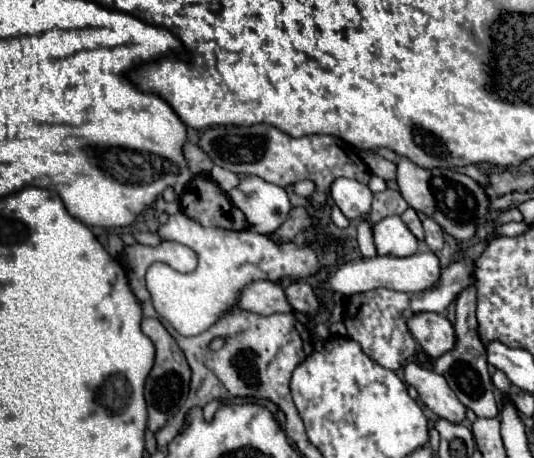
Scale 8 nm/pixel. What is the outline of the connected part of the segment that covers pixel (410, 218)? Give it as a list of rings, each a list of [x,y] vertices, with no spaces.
[[[407,208],[405,214],[401,216],[401,220],[407,224],[407,228],[413,232],[413,236],[415,236],[419,242],[425,238],[425,234],[423,234],[423,226],[421,226],[421,220],[419,220],[419,216],[417,216],[417,212],[415,212],[413,208]]]

